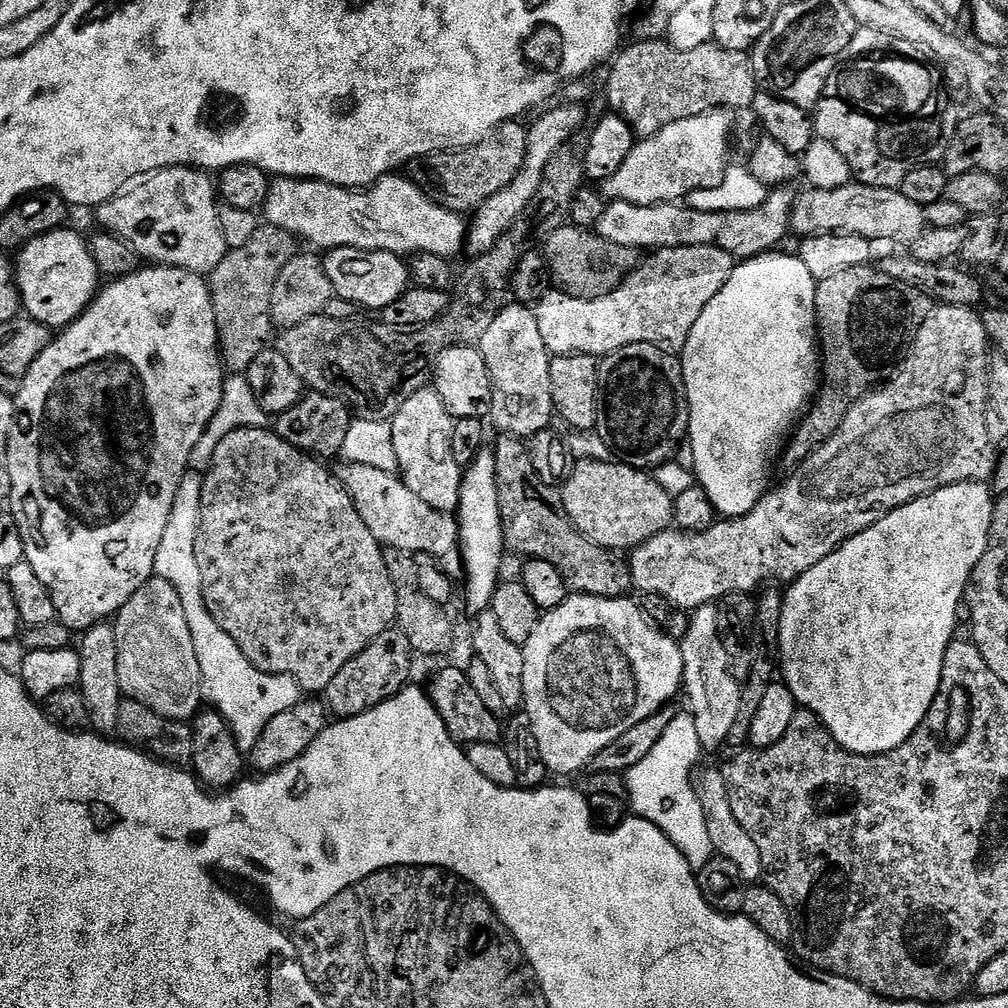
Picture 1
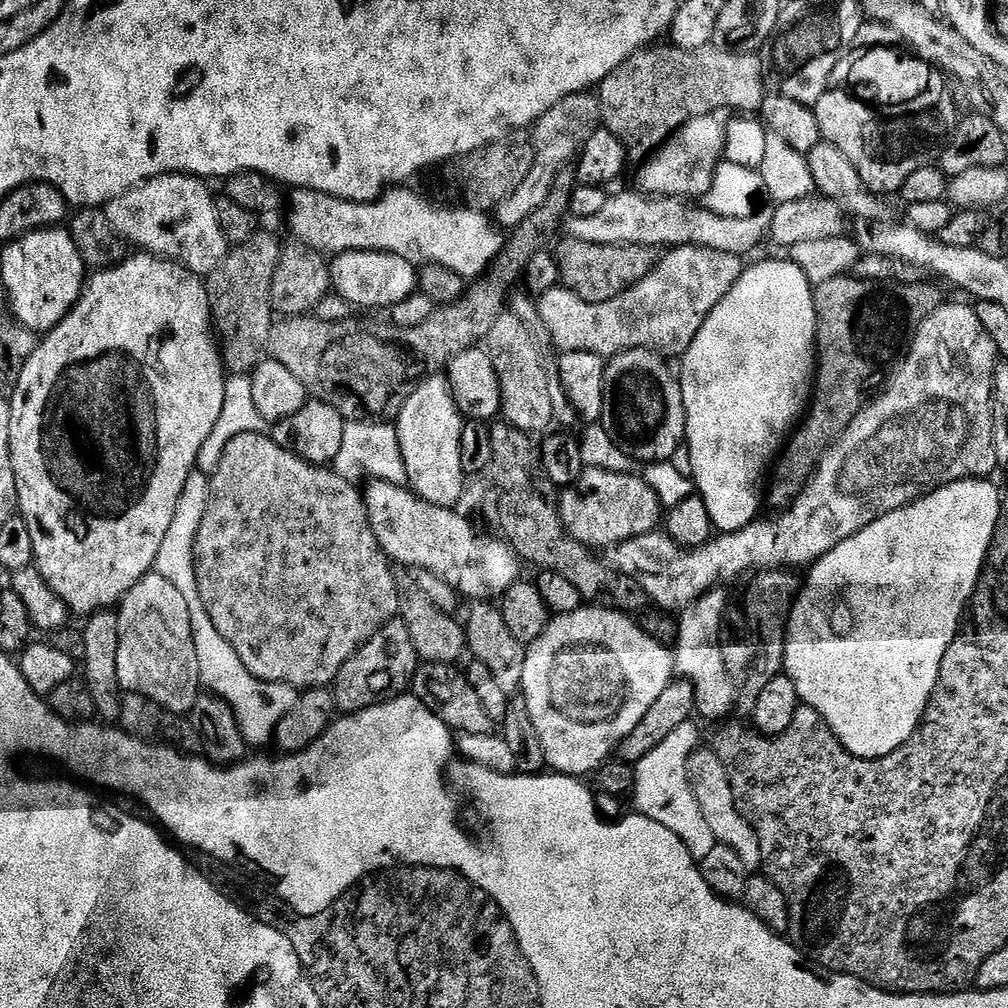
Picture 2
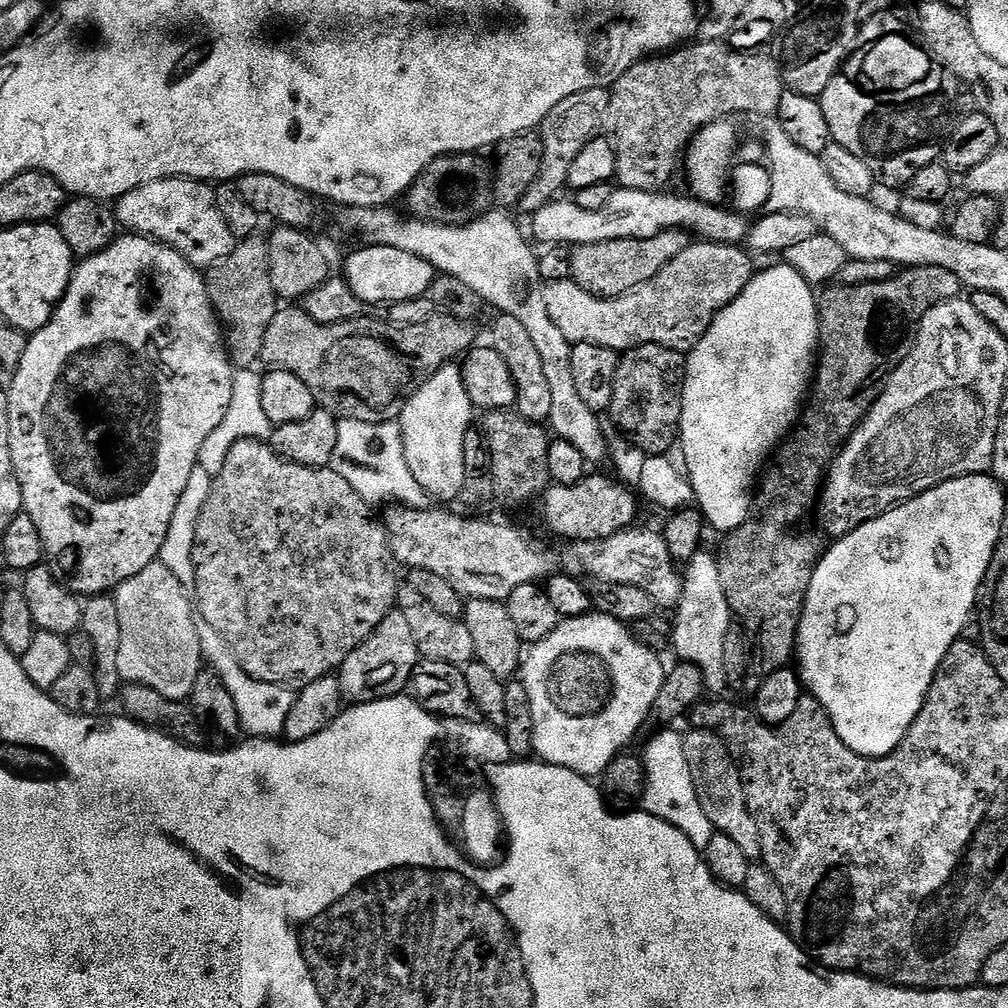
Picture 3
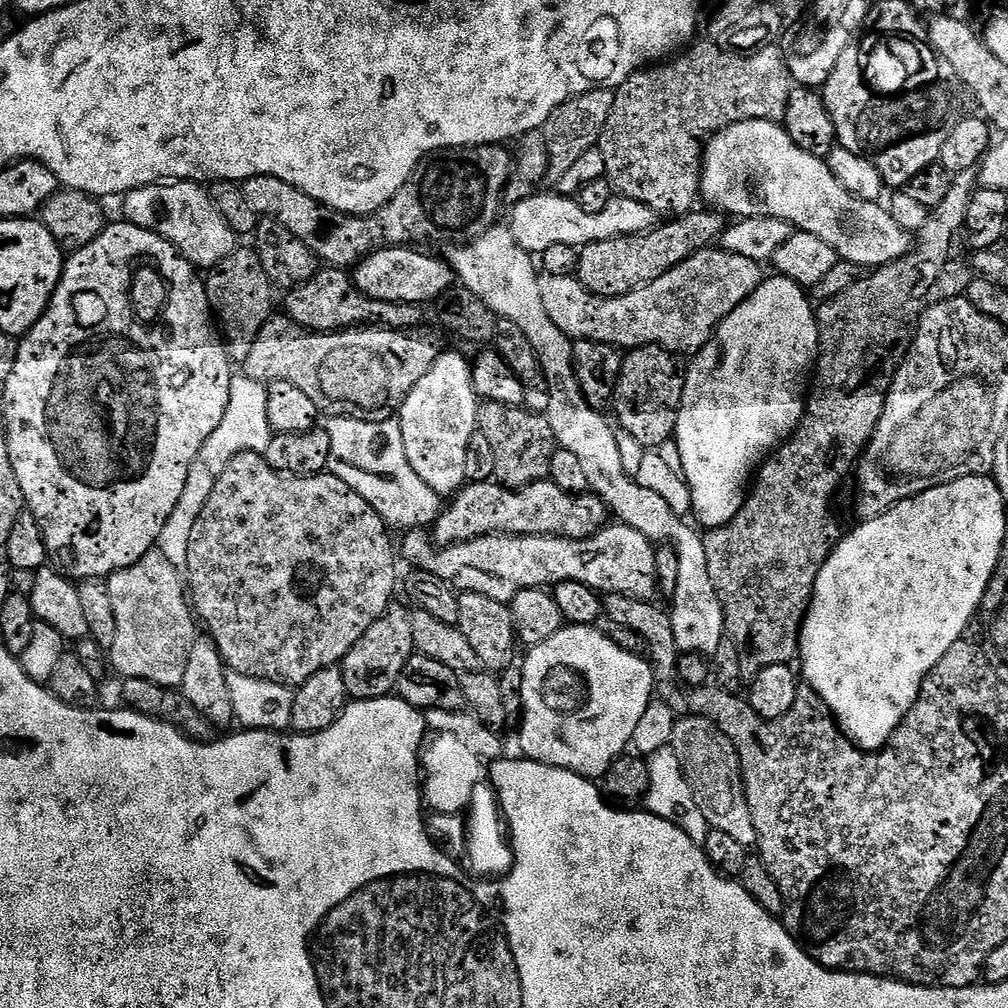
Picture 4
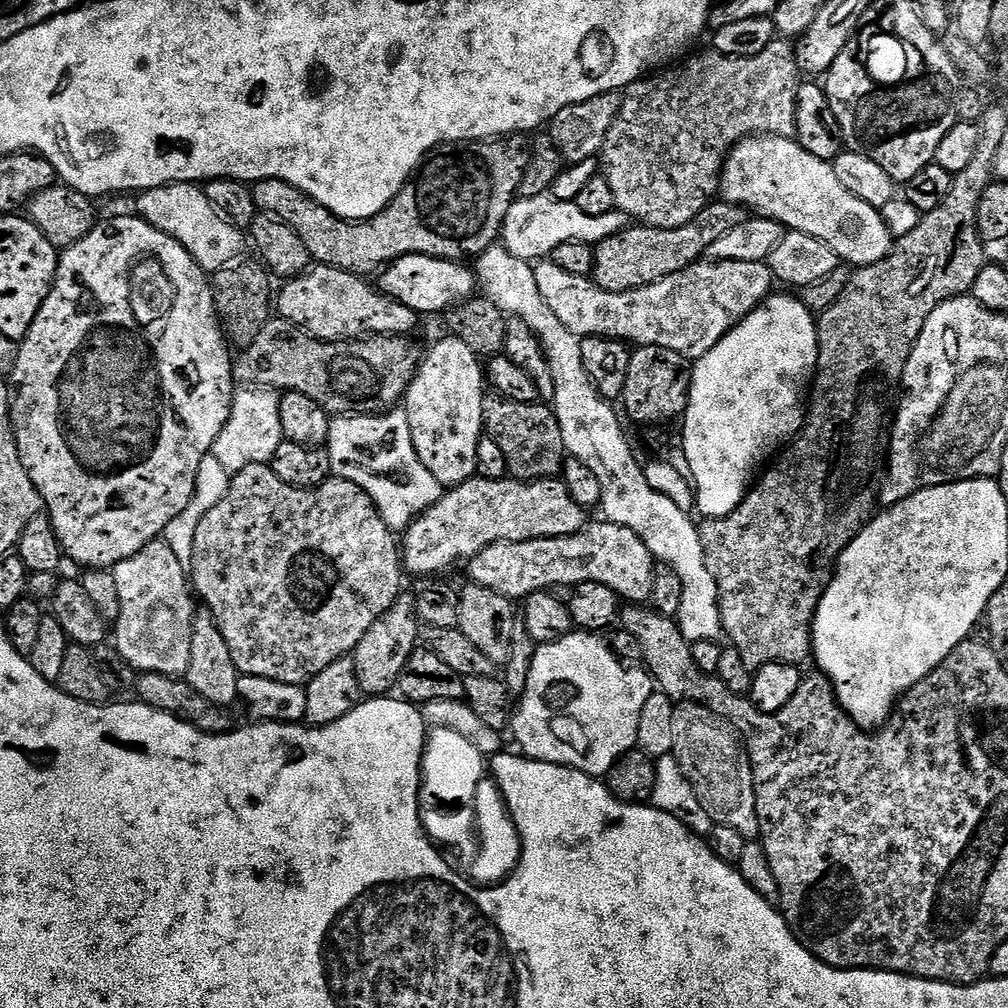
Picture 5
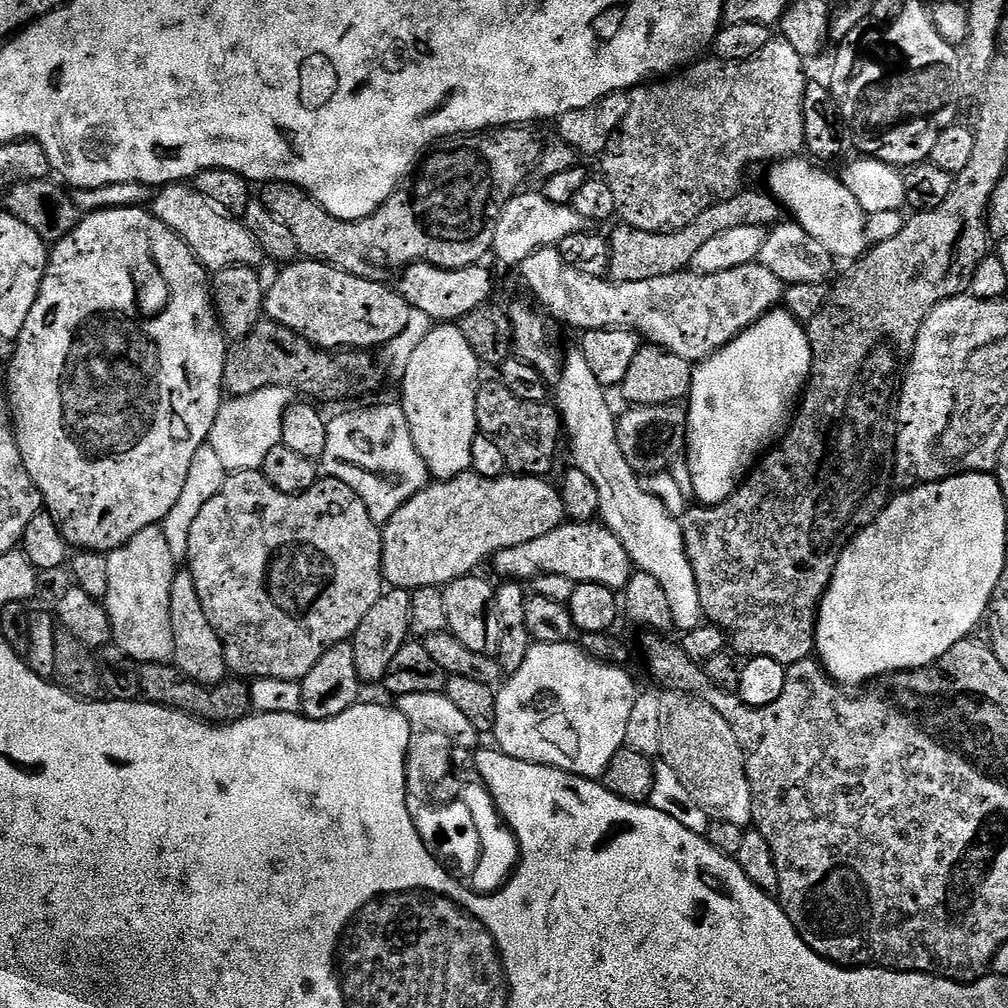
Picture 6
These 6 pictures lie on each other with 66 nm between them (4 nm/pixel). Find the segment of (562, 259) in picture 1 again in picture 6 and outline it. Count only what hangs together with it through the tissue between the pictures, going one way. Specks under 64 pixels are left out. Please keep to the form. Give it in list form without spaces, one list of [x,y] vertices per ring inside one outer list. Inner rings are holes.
[[[741,190],[728,200],[718,202],[694,222],[690,222],[677,232],[643,232],[637,228],[619,226],[607,237],[610,250],[607,279],[614,284],[622,282],[646,282],[646,278],[666,278],[666,274],[685,271],[691,265],[694,254],[705,242],[710,242],[726,230],[734,230],[737,226],[758,226],[771,229],[781,223],[782,209],[775,199],[769,198],[763,191],[748,192]]]

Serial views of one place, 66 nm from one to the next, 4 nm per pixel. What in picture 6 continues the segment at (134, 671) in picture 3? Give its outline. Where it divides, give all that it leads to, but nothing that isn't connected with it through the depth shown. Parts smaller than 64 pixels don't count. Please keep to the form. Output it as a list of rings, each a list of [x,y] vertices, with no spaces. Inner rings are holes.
[[[153,526],[134,534],[130,542],[107,553],[108,592],[102,600],[112,625],[115,647],[140,664],[162,664],[173,659],[174,630],[170,614],[172,585],[178,579],[178,557],[170,552],[163,527]]]

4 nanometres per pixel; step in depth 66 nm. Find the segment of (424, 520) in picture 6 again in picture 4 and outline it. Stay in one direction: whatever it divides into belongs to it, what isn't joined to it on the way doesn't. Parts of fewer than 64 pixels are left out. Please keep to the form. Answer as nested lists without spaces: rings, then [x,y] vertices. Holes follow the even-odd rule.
[[[550,479],[540,480],[537,484],[527,484],[519,490],[505,488],[503,483],[472,484],[460,489],[451,497],[452,504],[443,509],[434,525],[434,540],[437,545],[447,546],[461,540],[477,540],[479,536],[561,536],[567,540],[585,540],[600,531],[609,523],[610,513],[607,504],[595,494],[572,495],[562,490]]]

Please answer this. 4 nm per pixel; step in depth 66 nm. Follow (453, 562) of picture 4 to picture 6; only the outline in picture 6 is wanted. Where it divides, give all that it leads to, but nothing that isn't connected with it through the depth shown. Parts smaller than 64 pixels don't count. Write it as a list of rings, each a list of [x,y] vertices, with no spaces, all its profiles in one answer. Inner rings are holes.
[[[565,522],[550,530],[550,534],[534,538],[534,542],[497,552],[491,557],[491,564],[505,581],[532,582],[539,576],[558,575],[576,584],[601,584],[613,590],[627,588],[634,571],[620,539],[600,522]]]

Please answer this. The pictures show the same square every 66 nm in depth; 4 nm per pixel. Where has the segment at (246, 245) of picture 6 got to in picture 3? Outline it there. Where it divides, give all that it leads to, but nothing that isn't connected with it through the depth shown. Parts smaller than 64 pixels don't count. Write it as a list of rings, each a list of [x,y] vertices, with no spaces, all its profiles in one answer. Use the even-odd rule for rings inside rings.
[[[175,176],[138,186],[115,201],[114,213],[121,229],[138,236],[149,236],[182,254],[194,267],[207,270],[232,253],[237,240],[226,226],[216,201],[216,190],[203,180]]]

